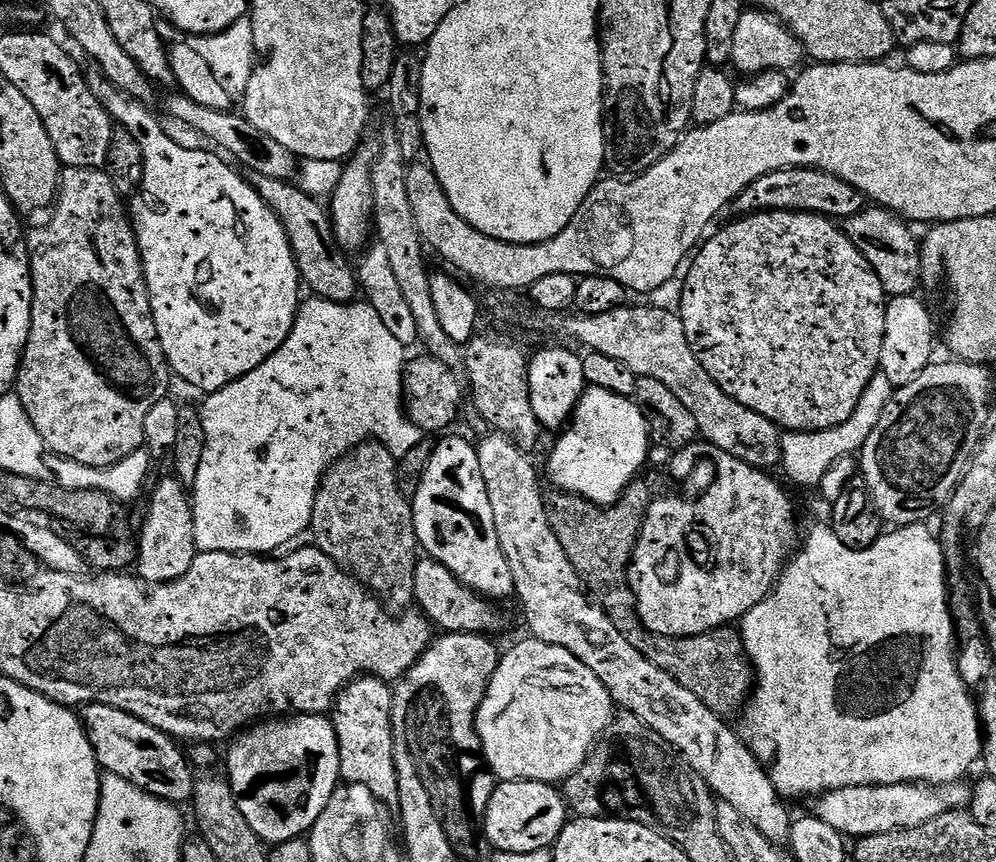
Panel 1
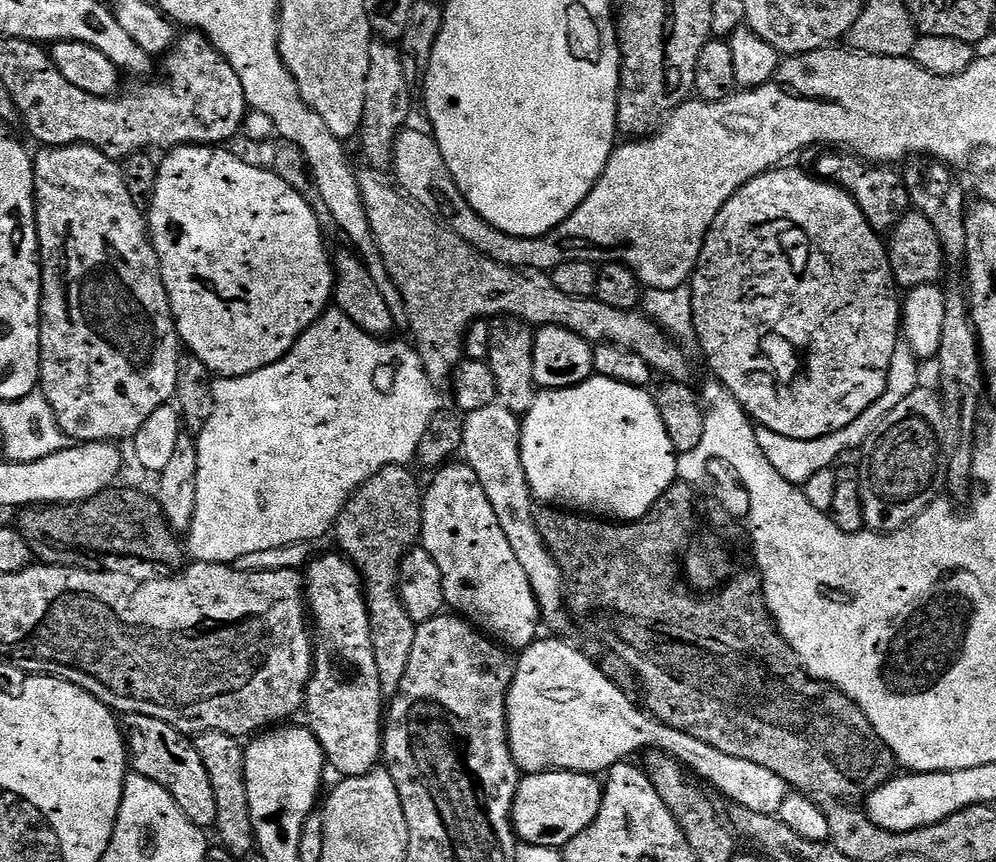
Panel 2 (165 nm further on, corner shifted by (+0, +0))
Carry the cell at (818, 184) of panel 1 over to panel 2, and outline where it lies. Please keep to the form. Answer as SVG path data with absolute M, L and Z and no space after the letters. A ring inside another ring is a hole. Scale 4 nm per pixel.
M824 150L816 160L815 175L829 184L839 184L858 202L858 206L875 232L891 233L896 223L910 210L903 175L895 167L874 164L851 150Z

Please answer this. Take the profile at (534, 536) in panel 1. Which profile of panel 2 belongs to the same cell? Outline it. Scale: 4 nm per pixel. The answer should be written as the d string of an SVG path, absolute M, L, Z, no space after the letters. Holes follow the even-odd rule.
M497 402L490 406L482 406L482 410L474 410L463 417L464 447L463 459L478 474L478 482L482 482L482 490L486 490L486 498L490 498L490 506L494 506L494 514L498 518L498 526L502 526L502 534L506 534L506 542L510 542L510 550L514 550L522 570L526 570L526 578L530 578L530 586L536 595L540 614L545 625L553 628L553 633L560 634L570 621L566 611L566 585L564 572L560 564L552 556L546 546L542 534L536 525L534 497L526 470L522 466L520 453L520 433L522 420L503 404Z

